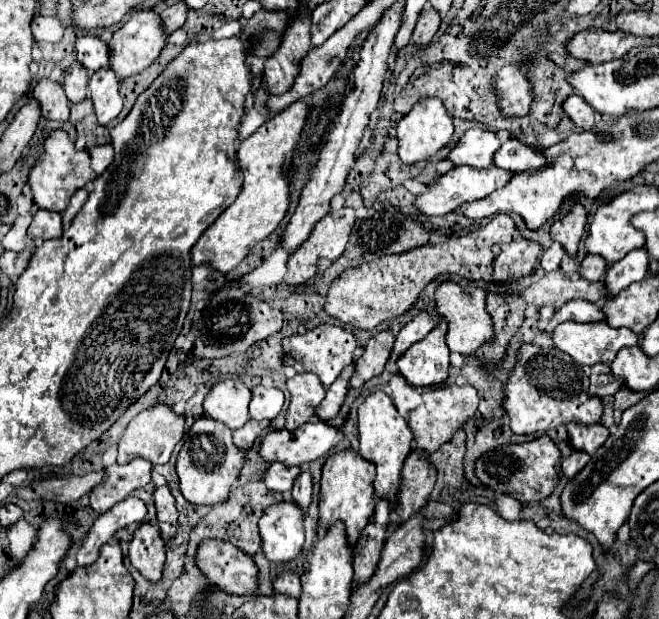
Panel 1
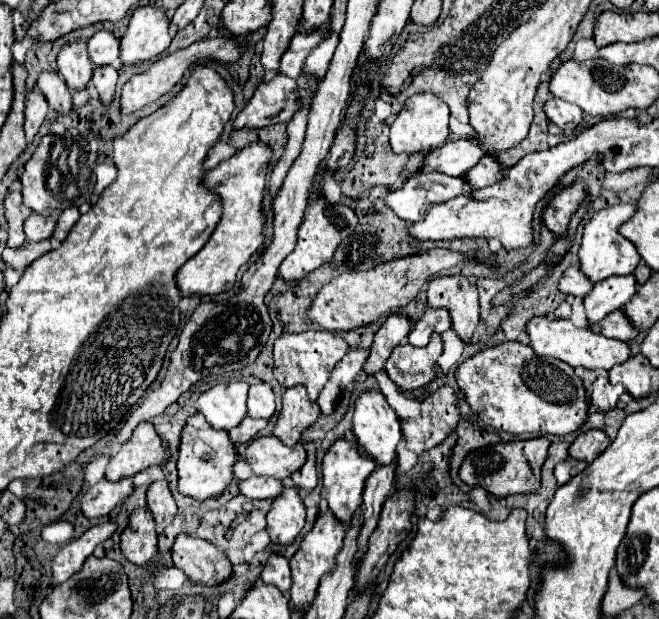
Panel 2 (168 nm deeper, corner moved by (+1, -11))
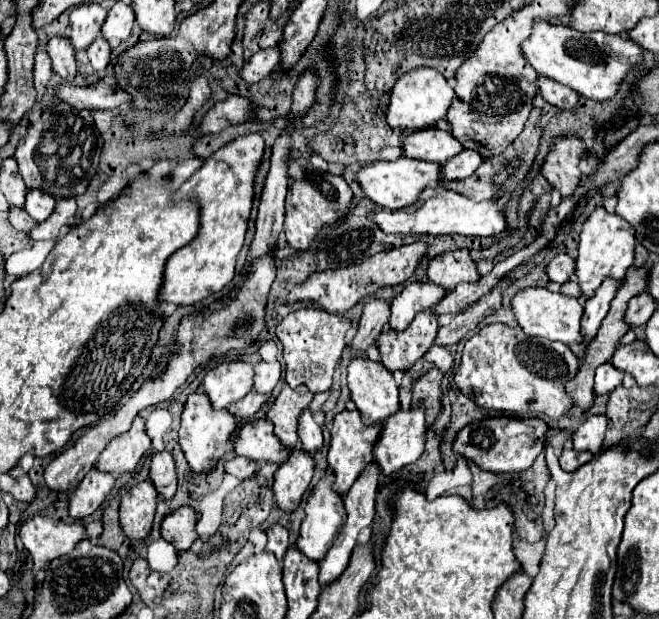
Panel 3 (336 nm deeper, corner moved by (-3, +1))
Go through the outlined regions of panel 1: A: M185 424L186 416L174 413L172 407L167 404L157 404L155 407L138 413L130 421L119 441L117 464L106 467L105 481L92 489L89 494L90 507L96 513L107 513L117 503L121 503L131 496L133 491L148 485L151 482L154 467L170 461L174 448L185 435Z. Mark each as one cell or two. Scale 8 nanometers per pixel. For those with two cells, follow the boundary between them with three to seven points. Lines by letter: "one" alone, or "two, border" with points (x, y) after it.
A: two, border (117, 464), (123, 464), (141, 457), (147, 459), (154, 466)

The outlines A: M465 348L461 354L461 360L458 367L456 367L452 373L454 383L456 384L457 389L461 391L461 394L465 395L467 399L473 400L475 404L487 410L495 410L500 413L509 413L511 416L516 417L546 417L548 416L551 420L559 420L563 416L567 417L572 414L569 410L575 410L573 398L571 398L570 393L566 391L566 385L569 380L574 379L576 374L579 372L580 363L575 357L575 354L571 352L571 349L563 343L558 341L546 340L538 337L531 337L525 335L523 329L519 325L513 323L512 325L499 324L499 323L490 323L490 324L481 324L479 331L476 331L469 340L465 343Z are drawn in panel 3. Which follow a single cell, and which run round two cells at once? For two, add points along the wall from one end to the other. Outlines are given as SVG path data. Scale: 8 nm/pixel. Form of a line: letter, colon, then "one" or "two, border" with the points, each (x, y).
A: one

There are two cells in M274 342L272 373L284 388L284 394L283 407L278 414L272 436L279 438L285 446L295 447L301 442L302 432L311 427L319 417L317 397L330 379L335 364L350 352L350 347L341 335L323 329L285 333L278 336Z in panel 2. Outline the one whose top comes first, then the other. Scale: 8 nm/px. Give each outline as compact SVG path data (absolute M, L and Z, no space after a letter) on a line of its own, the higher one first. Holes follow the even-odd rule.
M323 329L307 330L299 333L285 333L274 340L272 351L273 367L272 373L277 382L284 388L303 386L306 389L309 400L317 401L319 393L330 379L335 364L350 352L348 343L341 335L334 331Z
M297 385L284 389L283 407L279 412L272 436L285 446L295 447L301 442L304 430L311 427L320 415L320 406L309 400L306 389Z

